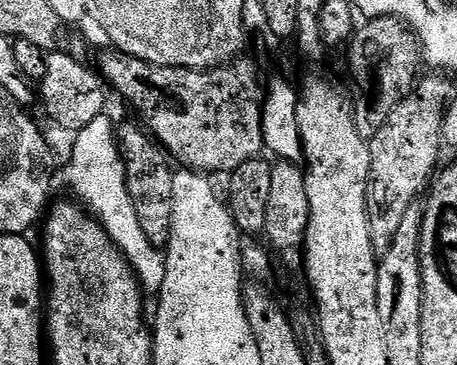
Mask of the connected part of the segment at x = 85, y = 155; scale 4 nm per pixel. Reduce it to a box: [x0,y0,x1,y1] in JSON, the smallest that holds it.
[64,117,166,295]

